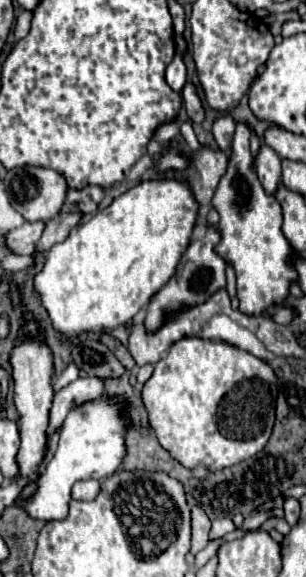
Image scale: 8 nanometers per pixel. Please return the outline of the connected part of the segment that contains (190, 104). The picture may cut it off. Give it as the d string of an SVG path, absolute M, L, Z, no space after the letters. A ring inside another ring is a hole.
M187 82L182 89L181 95L189 120L201 123L205 118L205 112L195 85Z

